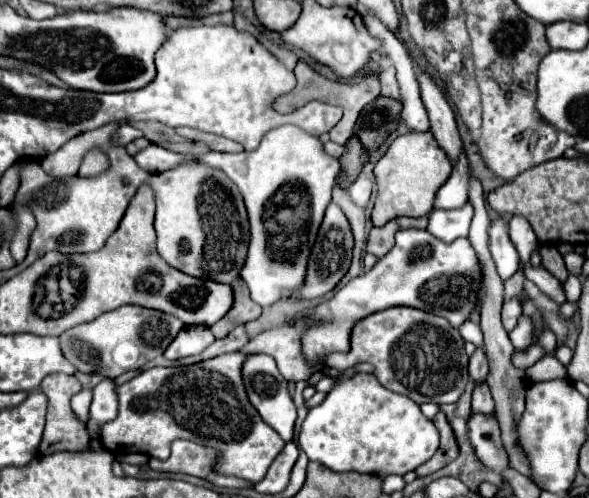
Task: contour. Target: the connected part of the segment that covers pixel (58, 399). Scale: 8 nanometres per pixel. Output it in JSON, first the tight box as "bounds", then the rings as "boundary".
{"bounds":[40,374,102,454],"boundary":[[[50,374],[44,378],[42,382],[42,390],[48,396],[48,414],[46,414],[46,428],[44,428],[44,436],[42,436],[42,444],[40,444],[40,454],[52,454],[59,451],[86,451],[102,448],[100,440],[90,438],[86,426],[76,420],[76,416],[70,410],[70,398],[82,390],[80,382],[74,376],[68,374]]]}

